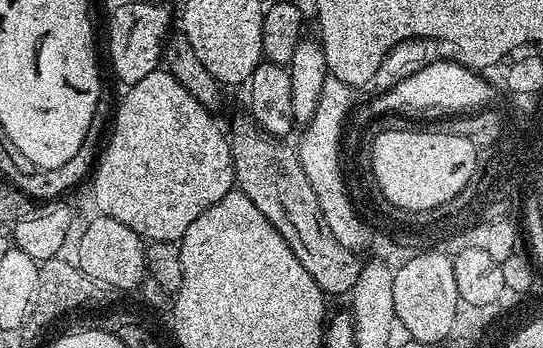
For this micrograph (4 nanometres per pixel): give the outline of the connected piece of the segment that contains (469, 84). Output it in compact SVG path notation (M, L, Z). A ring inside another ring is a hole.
M455 59L436 60L433 64L428 64L425 68L420 68L417 72L402 77L393 88L388 88L381 96L366 101L361 108L359 105L347 121L342 141L343 151L350 152L350 154L358 152L363 130L374 116L385 116L394 112L401 116L413 117L421 122L442 120L460 114L464 107L488 100L491 92L486 84L485 77L479 71L466 68Z

